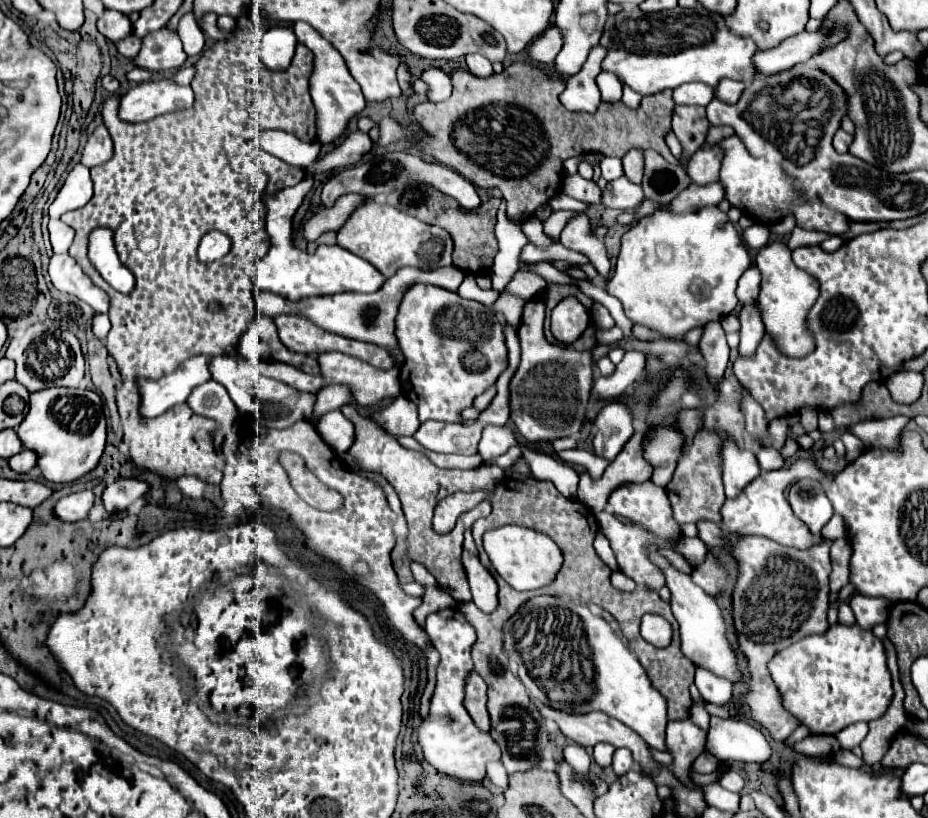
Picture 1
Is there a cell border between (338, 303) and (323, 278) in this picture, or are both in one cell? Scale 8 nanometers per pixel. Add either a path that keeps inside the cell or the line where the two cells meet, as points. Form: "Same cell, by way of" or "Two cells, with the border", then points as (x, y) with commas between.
Two cells, with the border (256, 290), (275, 292), (288, 300), (298, 301), (310, 296), (323, 296), (342, 292), (371, 294), (380, 290), (387, 279)

